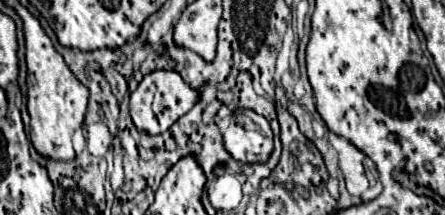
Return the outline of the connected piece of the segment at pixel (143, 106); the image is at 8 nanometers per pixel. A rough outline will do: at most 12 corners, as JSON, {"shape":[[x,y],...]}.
{"shape":[[173,70],[145,74],[131,94],[135,126],[169,130],[199,100]]}

